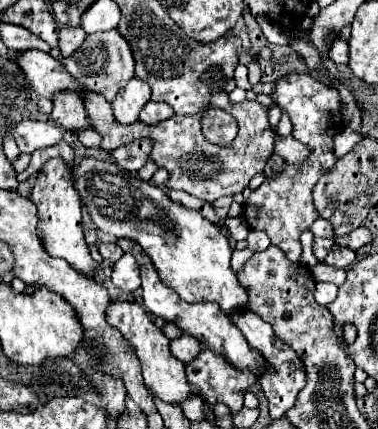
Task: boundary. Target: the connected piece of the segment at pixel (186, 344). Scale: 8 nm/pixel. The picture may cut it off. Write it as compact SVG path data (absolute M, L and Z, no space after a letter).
M183 335L175 341L171 341L171 351L179 361L183 361L187 365L199 355L199 343L195 339L191 339L189 335Z

